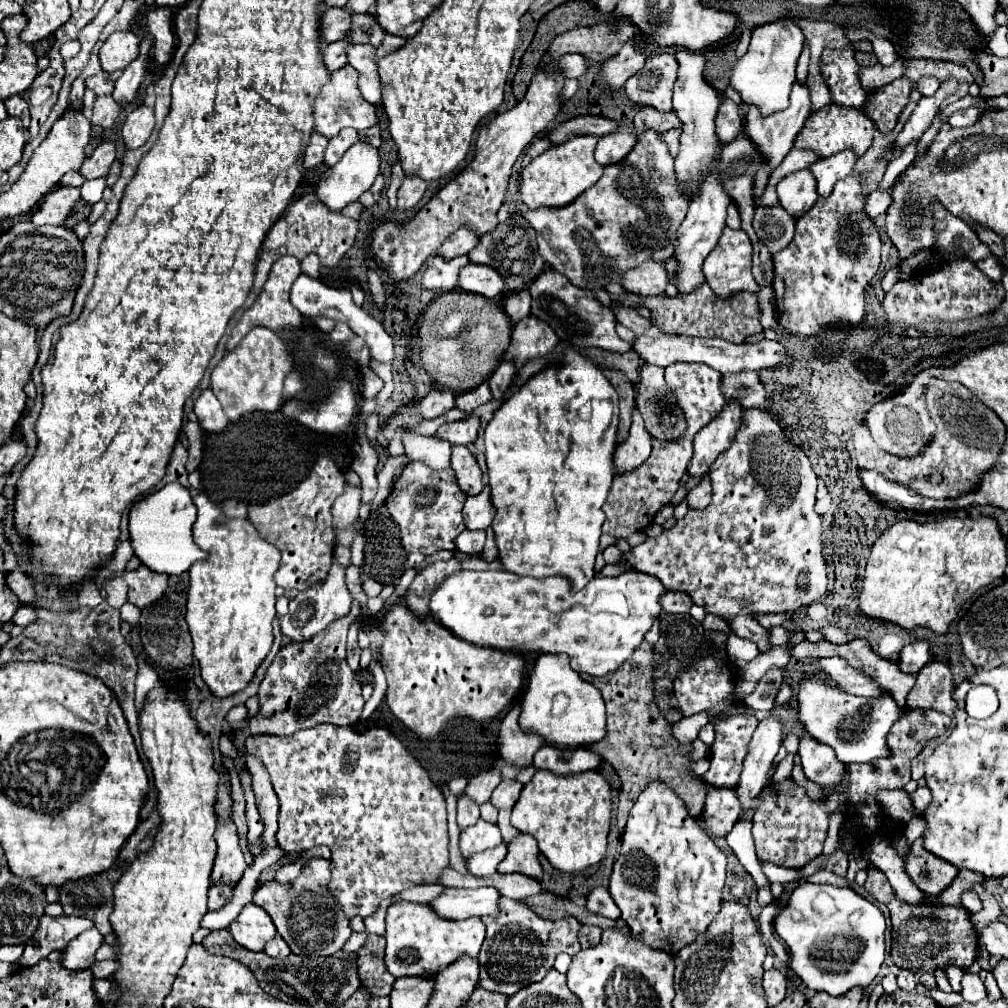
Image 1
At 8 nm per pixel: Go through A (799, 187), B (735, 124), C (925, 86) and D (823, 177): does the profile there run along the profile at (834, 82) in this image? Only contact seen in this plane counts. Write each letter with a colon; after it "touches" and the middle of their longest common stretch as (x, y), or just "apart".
A: apart
B: apart
C: apart
D: apart

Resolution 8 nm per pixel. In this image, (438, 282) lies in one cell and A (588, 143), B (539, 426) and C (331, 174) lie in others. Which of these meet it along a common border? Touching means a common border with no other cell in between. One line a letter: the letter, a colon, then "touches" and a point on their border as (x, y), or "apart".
A: apart
B: apart
C: apart

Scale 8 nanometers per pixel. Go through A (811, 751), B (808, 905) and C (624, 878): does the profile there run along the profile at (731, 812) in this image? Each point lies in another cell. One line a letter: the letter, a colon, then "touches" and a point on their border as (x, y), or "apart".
A: apart
B: apart
C: touches (707, 833)

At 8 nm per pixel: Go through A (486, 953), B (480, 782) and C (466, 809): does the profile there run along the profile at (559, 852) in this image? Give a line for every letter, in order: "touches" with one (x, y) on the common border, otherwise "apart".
A: apart
B: apart
C: apart

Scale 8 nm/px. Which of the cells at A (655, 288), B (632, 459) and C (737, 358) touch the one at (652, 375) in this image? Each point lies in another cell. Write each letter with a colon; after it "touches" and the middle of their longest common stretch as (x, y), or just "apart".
A: apart
B: touches (643, 423)
C: touches (654, 364)

